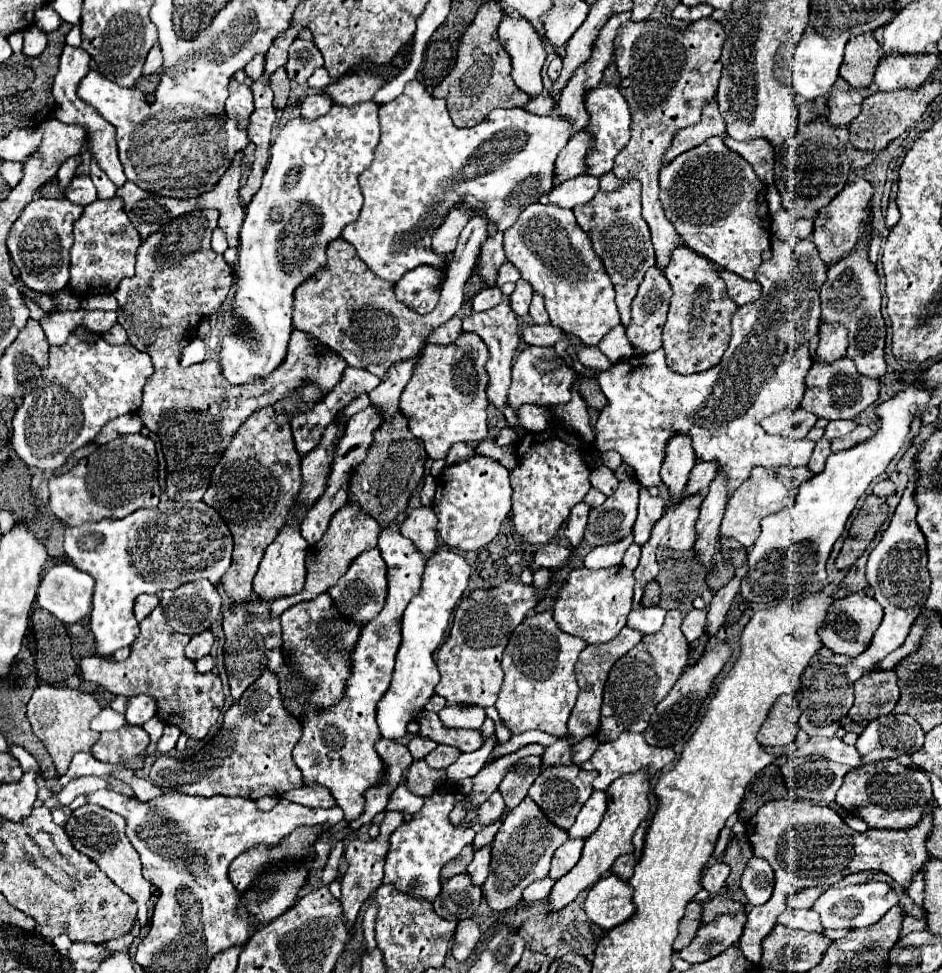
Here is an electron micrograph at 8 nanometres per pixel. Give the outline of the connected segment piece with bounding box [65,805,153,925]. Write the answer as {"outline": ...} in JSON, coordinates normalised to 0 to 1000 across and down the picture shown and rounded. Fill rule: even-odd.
{"outline":[[[88,827],[75,836],[75,840],[69,846],[69,854],[80,873],[99,883],[105,889],[105,893],[111,895],[114,901],[148,930],[145,945],[150,947],[150,951],[156,951],[156,926],[162,920],[162,912],[152,901],[148,877],[141,873],[133,858],[133,842],[105,827]]]}

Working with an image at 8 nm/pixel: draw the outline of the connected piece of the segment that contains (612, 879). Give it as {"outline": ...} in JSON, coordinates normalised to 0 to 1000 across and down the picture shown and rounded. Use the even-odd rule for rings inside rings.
{"outline":[[[646,899],[634,905],[625,914],[621,926],[623,942],[640,955],[651,955],[659,951],[672,940],[672,934],[674,932],[670,926],[670,912],[655,899]]]}

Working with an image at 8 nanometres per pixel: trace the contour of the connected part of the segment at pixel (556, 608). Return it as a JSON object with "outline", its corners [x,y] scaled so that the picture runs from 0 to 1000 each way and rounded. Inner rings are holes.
{"outline":[[[661,581],[625,587],[621,583],[608,585],[602,599],[593,605],[587,622],[587,636],[593,646],[619,657],[623,663],[644,661],[666,642],[666,632],[672,618],[672,589]]]}

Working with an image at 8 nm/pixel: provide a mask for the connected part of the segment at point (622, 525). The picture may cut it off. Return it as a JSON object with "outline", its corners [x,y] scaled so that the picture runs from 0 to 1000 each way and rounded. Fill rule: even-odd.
{"outline":[[[674,492],[659,494],[655,505],[638,521],[627,523],[621,556],[634,562],[666,552],[676,533],[676,517],[678,496]]]}

